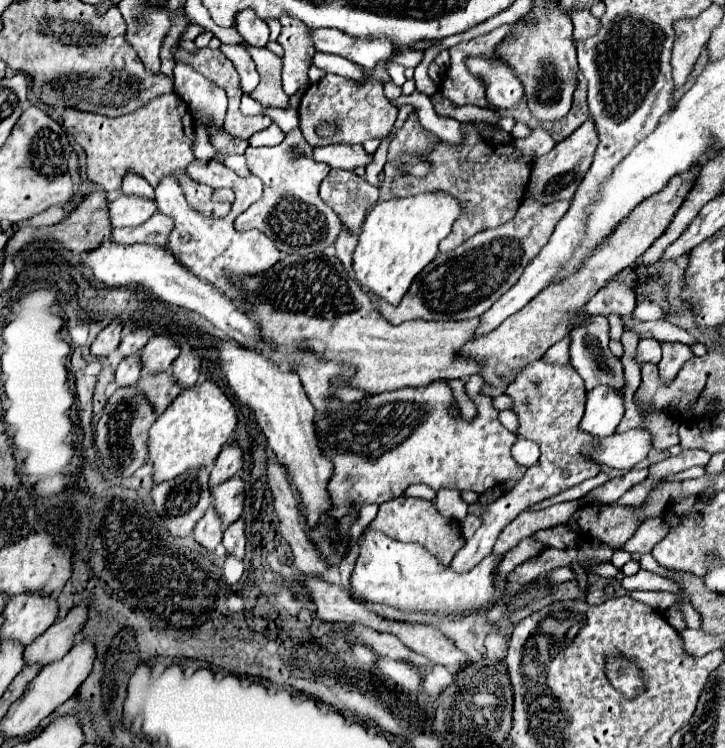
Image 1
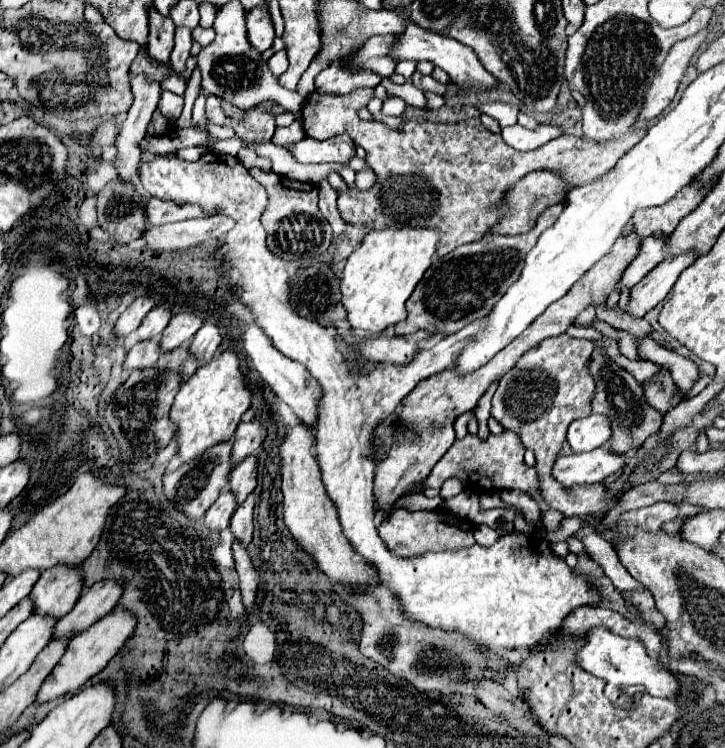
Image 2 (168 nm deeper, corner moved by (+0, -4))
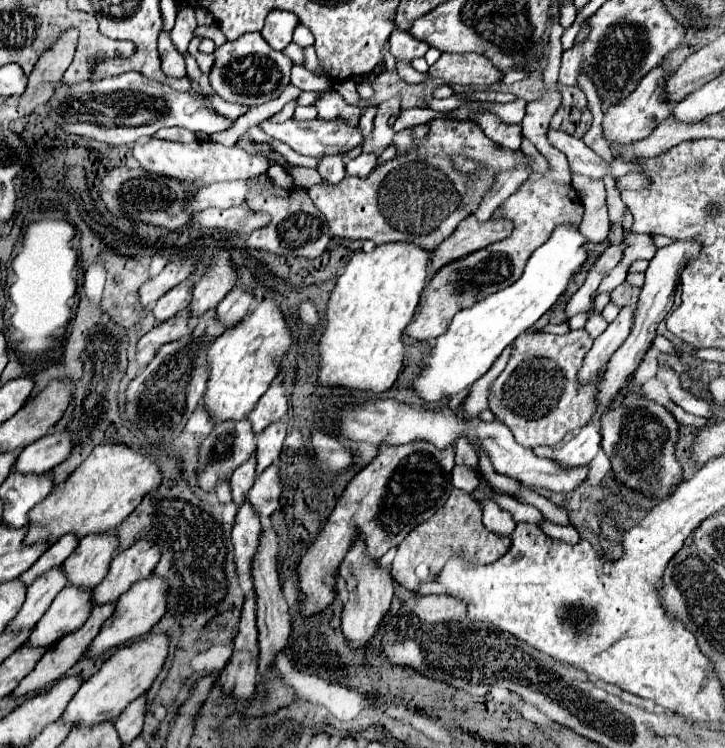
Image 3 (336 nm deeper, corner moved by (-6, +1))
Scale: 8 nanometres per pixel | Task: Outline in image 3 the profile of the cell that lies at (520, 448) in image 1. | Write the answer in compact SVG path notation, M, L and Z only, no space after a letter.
M588 423L566 445L554 447L554 449L548 446L540 446L533 451L537 456L552 459L560 467L574 469L574 467L584 467L584 465L588 465L592 461L592 457L600 449L600 441L602 441L602 435L600 435L598 425L596 423Z

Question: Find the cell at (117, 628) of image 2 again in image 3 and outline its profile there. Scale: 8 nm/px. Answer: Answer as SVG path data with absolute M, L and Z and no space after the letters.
M150 575L138 583L134 583L118 601L116 601L116 611L114 615L102 625L98 637L94 639L90 651L86 655L100 655L102 651L124 645L126 641L132 641L136 637L142 637L144 633L150 633L150 629L164 617L166 613L166 591L170 589L170 583L166 579L158 579L158 575Z

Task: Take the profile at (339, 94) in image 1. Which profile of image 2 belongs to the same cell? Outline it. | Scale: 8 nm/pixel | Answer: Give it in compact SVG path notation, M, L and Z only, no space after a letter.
M358 88L344 96L312 92L300 110L304 132L314 140L348 134L356 146L362 146L368 154L368 166L372 166L378 180L364 192L349 187L346 194L338 196L338 210L346 222L368 224L370 228L398 226L418 220L428 222L428 226L442 232L436 248L438 256L446 256L454 248L486 236L488 228L492 228L500 216L508 214L504 192L528 172L542 168L554 170L572 186L582 186L608 172L646 136L646 128L640 128L624 138L598 144L588 138L562 134L536 150L520 152L510 148L500 134L486 130L480 118L468 118L458 124L434 124L418 118L404 124L400 130L392 130L384 122L362 120L358 112L368 106L372 98L374 88Z

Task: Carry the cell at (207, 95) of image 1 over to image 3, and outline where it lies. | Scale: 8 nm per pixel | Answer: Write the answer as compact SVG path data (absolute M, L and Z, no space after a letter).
M186 5L180 7L180 11L176 15L176 25L174 25L170 37L172 37L174 47L182 55L186 55L186 51L188 51L188 43L194 37L194 29L196 29L196 17L194 17L192 7L186 7Z

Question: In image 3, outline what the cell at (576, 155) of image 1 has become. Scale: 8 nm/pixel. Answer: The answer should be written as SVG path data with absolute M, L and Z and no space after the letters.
M466 217L454 235L450 235L446 243L440 243L438 251L430 253L428 273L434 275L434 271L438 271L438 267L444 267L444 263L452 263L462 255L470 255L490 243L506 239L510 235L510 229L512 223L506 219L488 219L486 223L478 223L474 217Z

